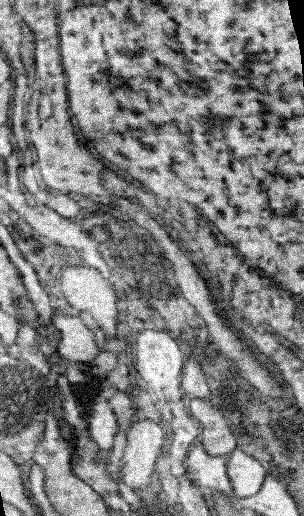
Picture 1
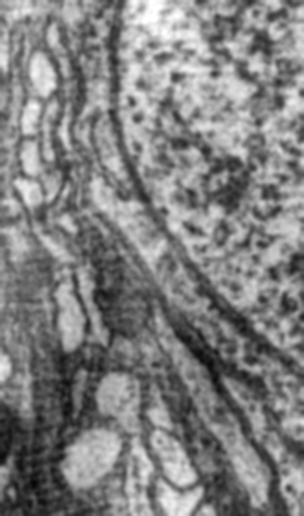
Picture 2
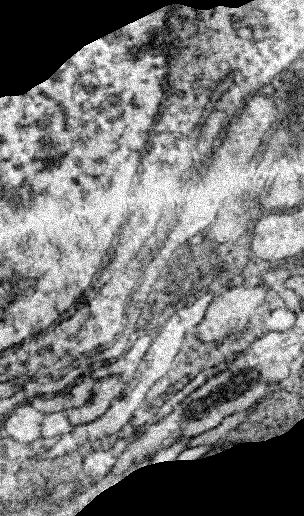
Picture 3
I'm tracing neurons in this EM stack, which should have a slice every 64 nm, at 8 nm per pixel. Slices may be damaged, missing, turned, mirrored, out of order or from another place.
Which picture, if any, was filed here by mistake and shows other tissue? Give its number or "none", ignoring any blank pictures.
none

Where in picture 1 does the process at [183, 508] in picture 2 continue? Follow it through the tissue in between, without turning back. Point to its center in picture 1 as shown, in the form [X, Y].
[210, 471]

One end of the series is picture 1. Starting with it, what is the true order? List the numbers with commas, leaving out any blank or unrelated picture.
1, 3, 2

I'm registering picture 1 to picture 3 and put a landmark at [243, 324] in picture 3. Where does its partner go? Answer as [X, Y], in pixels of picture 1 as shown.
[76, 306]

